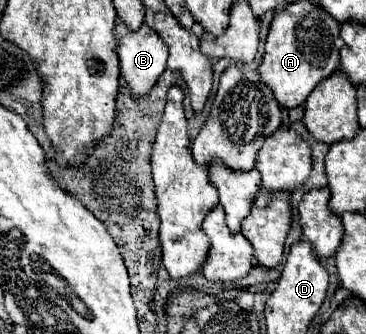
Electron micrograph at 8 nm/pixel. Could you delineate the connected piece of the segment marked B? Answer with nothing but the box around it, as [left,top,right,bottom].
[115,21,167,97]

